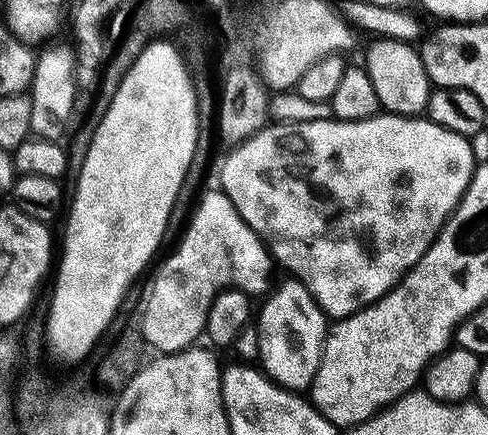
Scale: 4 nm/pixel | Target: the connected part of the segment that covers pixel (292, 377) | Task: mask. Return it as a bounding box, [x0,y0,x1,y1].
[255,283,331,394]

